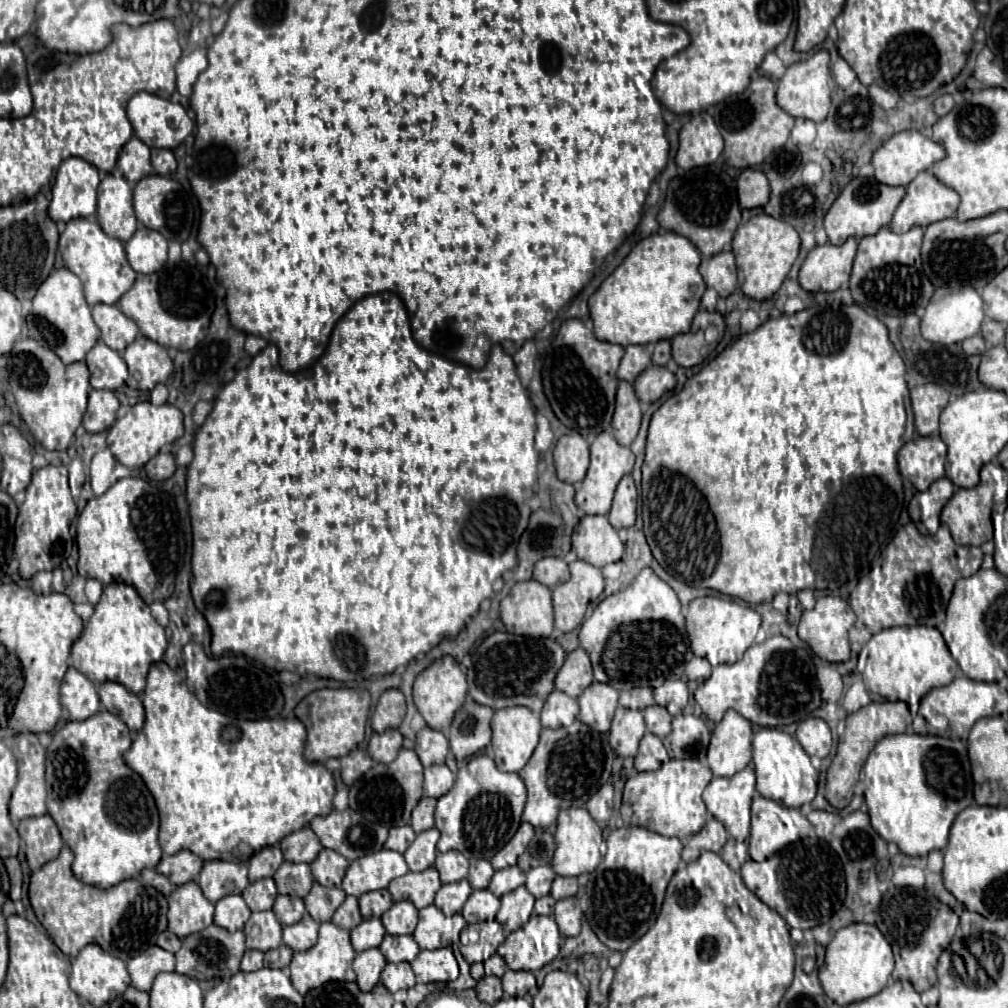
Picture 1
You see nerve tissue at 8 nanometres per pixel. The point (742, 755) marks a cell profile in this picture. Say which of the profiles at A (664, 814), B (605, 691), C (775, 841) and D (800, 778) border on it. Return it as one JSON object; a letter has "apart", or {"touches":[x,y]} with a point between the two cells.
{"A":{"touches":[710,769]},"B":"apart","C":"apart","D":{"touches":[751,748]}}

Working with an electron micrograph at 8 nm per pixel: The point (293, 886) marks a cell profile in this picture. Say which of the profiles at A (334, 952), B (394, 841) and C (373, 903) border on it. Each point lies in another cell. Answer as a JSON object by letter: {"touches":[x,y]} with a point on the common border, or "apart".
{"A":"apart","B":"apart","C":"apart"}

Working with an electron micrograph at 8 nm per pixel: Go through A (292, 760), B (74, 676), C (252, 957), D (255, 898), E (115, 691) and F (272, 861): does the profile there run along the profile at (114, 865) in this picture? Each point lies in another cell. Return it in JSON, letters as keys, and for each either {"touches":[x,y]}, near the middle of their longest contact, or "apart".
{"A":{"touches":[148,790]},"B":{"touches":[94,714]},"C":"apart","D":"apart","E":{"touches":[121,719]},"F":"apart"}

